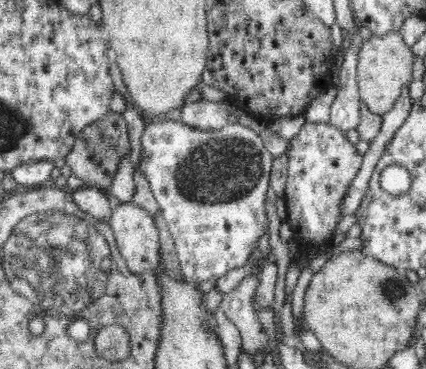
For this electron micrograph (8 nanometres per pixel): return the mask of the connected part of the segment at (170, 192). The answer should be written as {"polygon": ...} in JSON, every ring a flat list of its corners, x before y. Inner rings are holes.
{"polygon":[[173,116,159,118,144,127,141,136,142,157,140,160,141,174,149,182,154,198,159,204,162,216,165,218,170,235,173,238,176,249,177,258,181,263,181,272,187,281,195,281,195,284,200,284,202,281,210,279,219,280,229,271,245,267,249,263,249,258,253,249,258,249,259,237,263,235,263,231,268,228,267,209,265,208,265,199,267,197,267,189,270,185,271,167,273,167,273,155,263,145,263,140,260,134,257,134,253,129,245,126,245,123,231,123,224,125,218,130,203,131,183,124,181,119]]}

